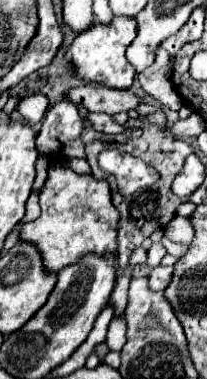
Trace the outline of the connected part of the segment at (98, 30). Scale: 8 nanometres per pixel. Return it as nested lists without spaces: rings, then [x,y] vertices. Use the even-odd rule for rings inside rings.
[[[113,18],[109,26],[97,24],[93,30],[85,30],[85,34],[79,34],[71,46],[67,48],[65,60],[73,66],[73,72],[79,80],[85,82],[99,82],[107,88],[127,90],[135,78],[135,68],[127,62],[125,50],[133,42],[137,34],[137,22],[133,18]]]

